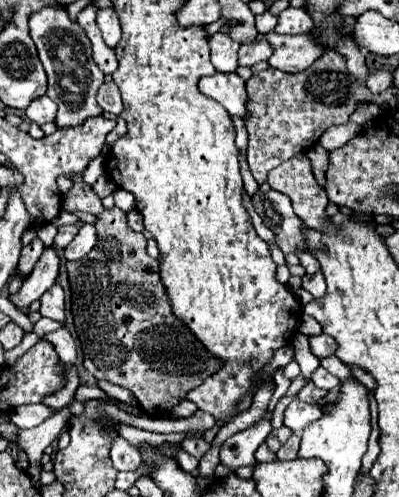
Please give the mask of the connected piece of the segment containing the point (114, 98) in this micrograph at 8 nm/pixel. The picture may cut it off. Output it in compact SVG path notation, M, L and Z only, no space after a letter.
M104 83L98 89L96 101L104 111L108 111L112 115L120 115L122 113L122 101L120 101L120 91L116 89L116 83Z

